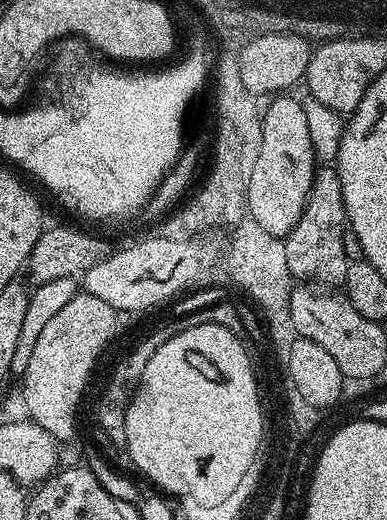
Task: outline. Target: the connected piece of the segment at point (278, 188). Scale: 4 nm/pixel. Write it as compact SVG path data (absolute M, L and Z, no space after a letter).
M282 93L270 101L262 119L260 118L262 129L260 149L252 156L246 176L246 209L249 218L254 219L256 225L260 225L267 233L285 237L290 234L296 221L300 221L300 213L304 213L304 205L308 201L308 193L314 180L316 156L312 149L312 133L308 129L308 113L303 100L293 99L290 93Z

